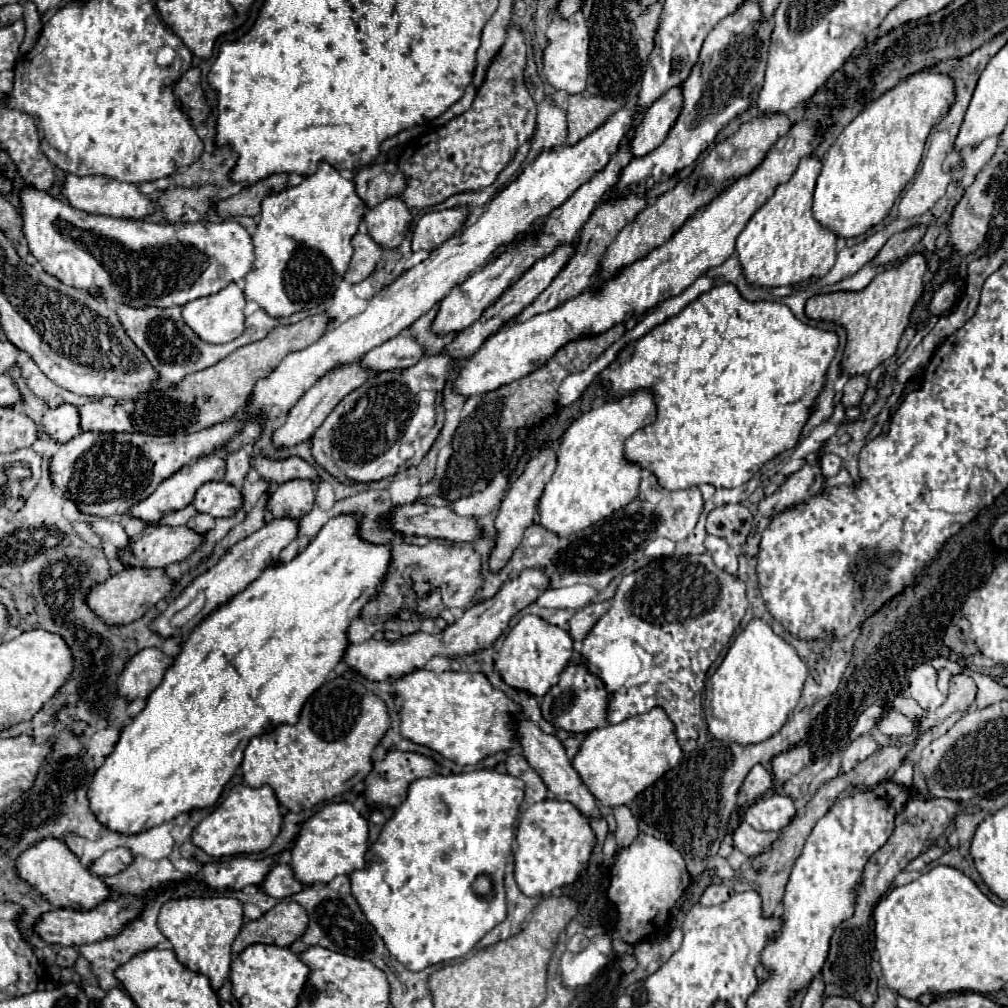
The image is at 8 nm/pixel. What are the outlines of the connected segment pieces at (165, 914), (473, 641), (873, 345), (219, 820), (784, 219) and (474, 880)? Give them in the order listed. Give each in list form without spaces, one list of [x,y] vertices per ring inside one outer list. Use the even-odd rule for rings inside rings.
[[[175,898],[161,906],[157,918],[159,930],[173,944],[173,950],[183,966],[201,972],[211,980],[213,990],[219,990],[229,976],[231,944],[243,926],[243,904],[237,898]]]
[[[541,568],[523,570],[517,578],[511,578],[509,582],[505,582],[505,586],[501,586],[501,590],[497,590],[497,594],[493,598],[483,600],[483,602],[473,604],[471,608],[467,608],[463,618],[459,618],[455,624],[447,626],[441,634],[433,636],[433,634],[415,632],[415,634],[403,636],[397,642],[367,640],[367,642],[361,642],[361,644],[351,644],[347,648],[343,660],[351,668],[361,672],[367,680],[381,682],[381,680],[387,680],[391,676],[401,678],[409,672],[415,672],[415,670],[423,668],[427,664],[427,660],[433,658],[433,656],[463,656],[463,654],[481,652],[481,650],[493,646],[493,642],[507,628],[509,620],[517,612],[527,608],[531,602],[535,602],[547,588],[549,588],[549,576],[545,574],[545,570],[541,570]]]
[[[915,252],[901,266],[877,274],[869,282],[869,286],[865,286],[859,292],[831,292],[811,296],[807,300],[805,312],[809,318],[831,320],[845,326],[847,346],[843,368],[847,374],[869,374],[875,366],[879,366],[895,354],[899,338],[909,324],[910,314],[923,294],[925,270],[925,256],[921,252]]]
[[[243,784],[233,786],[229,796],[193,830],[193,844],[205,850],[213,858],[233,854],[259,854],[265,850],[265,796],[269,796],[269,846],[281,832],[283,814],[281,804],[271,786],[249,788]]]
[[[805,156],[797,172],[789,182],[779,184],[775,194],[751,216],[747,226],[737,238],[737,258],[743,266],[743,274],[751,284],[773,288],[773,286],[795,286],[809,278],[825,276],[835,264],[837,236],[825,230],[813,218],[813,190],[815,180],[821,172],[821,160],[817,156]]]
[[[475,770],[475,772],[465,772],[457,776],[431,776],[431,778],[419,778],[409,786],[409,794],[405,802],[395,810],[395,814],[389,818],[389,822],[383,826],[379,840],[373,844],[373,854],[365,868],[355,870],[351,878],[351,894],[361,906],[365,918],[369,924],[377,930],[377,934],[383,938],[385,946],[389,952],[409,970],[419,972],[431,964],[437,962],[447,962],[465,956],[475,948],[475,944],[489,932],[493,926],[505,920],[507,916],[507,902],[505,902],[505,888],[503,888],[503,876],[505,876],[505,866],[507,858],[511,856],[511,844],[513,844],[513,822],[519,814],[519,806],[523,802],[523,782],[515,776],[501,774],[495,770]]]

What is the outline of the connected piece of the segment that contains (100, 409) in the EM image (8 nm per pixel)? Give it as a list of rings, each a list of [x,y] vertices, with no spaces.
[[[93,400],[79,408],[81,428],[95,432],[133,432],[137,430],[133,422],[133,412],[121,404],[105,404]]]

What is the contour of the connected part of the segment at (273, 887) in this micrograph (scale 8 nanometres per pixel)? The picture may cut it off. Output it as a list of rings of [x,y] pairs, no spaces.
[[[277,864],[267,874],[261,888],[263,888],[263,892],[267,892],[273,898],[287,898],[291,894],[301,892],[305,888],[305,884],[295,878],[293,868],[289,864]]]

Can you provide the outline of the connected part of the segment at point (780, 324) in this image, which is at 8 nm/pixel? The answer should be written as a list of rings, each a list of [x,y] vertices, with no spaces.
[[[717,284],[715,288],[711,288],[709,292],[705,292],[703,296],[699,296],[695,302],[691,302],[683,312],[679,312],[677,316],[669,318],[665,324],[653,328],[649,334],[645,334],[643,338],[631,342],[625,346],[625,350],[619,352],[617,360],[613,364],[609,364],[601,374],[601,382],[605,386],[609,386],[615,396],[625,396],[637,388],[649,388],[655,396],[655,404],[657,404],[657,420],[651,426],[641,428],[639,432],[635,432],[627,442],[625,442],[625,456],[631,462],[641,464],[643,468],[651,470],[659,484],[665,490],[683,490],[683,488],[691,488],[691,486],[701,486],[701,484],[713,484],[715,488],[737,488],[741,484],[745,484],[747,480],[753,478],[753,474],[769,460],[773,460],[777,454],[781,454],[783,450],[789,450],[797,444],[801,430],[811,414],[811,408],[817,400],[817,396],[821,394],[823,386],[825,386],[825,374],[827,368],[831,364],[831,360],[835,358],[839,346],[839,336],[835,332],[825,332],[817,326],[809,326],[801,320],[797,320],[793,316],[793,312],[789,310],[789,306],[779,304],[779,302],[749,302],[745,300],[739,290],[733,284]]]

